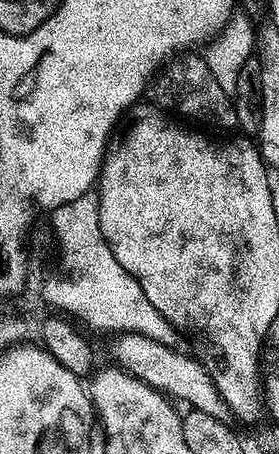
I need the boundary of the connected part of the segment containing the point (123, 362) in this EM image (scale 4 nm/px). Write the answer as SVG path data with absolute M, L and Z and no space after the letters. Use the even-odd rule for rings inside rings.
M124 331L113 336L110 343L110 355L115 364L121 367L132 377L144 381L148 386L155 387L165 393L171 400L179 404L190 403L193 410L200 413L212 413L212 417L226 419L228 412L226 402L220 397L220 393L214 388L212 377L193 354L186 355L174 347L160 345L160 341L152 341L152 337L144 337L140 333Z

